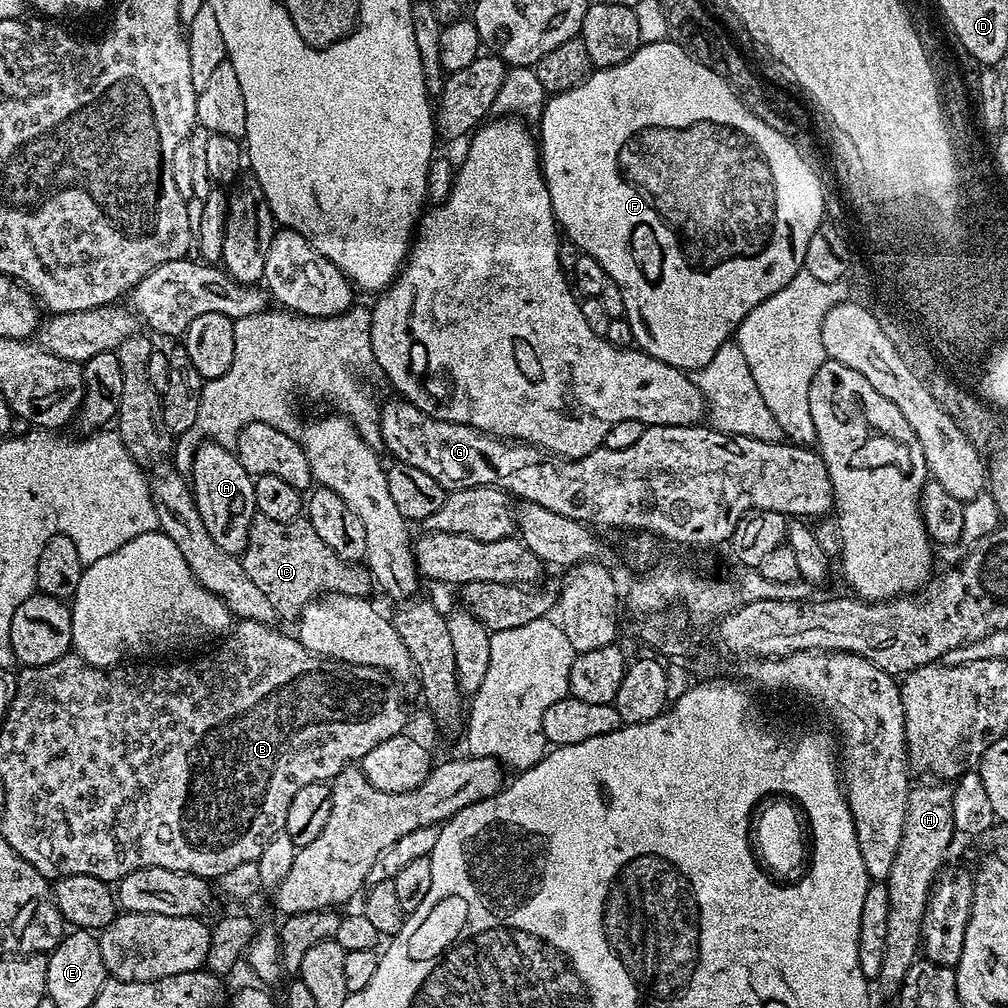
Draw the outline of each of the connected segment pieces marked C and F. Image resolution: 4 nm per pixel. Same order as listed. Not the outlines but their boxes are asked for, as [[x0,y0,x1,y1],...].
[[242,514,370,617],[538,39,826,370]]

